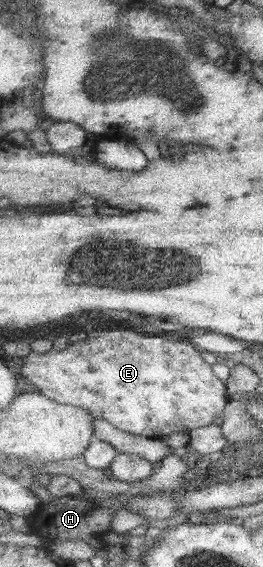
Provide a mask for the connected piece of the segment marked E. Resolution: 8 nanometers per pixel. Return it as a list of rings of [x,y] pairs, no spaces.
[[[124,322],[124,330],[94,332],[86,342],[72,344],[72,346],[68,346],[68,350],[62,350],[62,352],[52,350],[52,352],[48,352],[48,354],[30,354],[23,362],[21,374],[33,383],[39,389],[39,392],[44,393],[53,401],[59,402],[60,404],[69,404],[75,407],[85,408],[92,416],[108,420],[108,422],[114,424],[116,428],[124,430],[125,432],[130,432],[137,436],[164,440],[168,438],[170,434],[182,432],[190,435],[192,430],[198,430],[198,428],[214,424],[216,419],[223,414],[224,409],[230,401],[230,390],[228,389],[227,383],[222,382],[222,380],[214,374],[212,365],[210,366],[210,364],[204,360],[203,354],[204,352],[196,349],[192,344],[184,344],[182,340],[174,340],[170,334],[144,336],[144,334],[134,332],[134,328],[130,326],[130,322]]]

